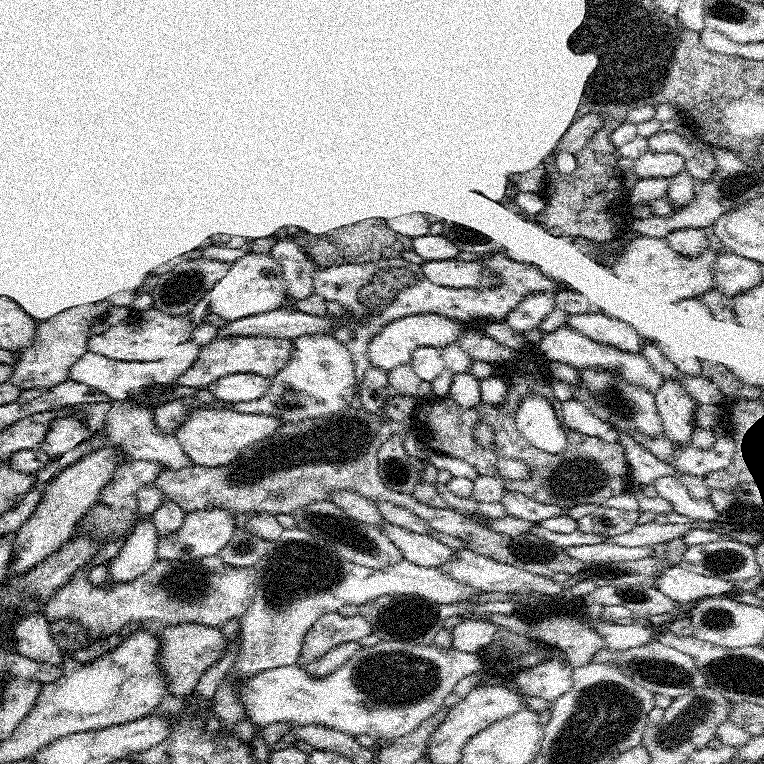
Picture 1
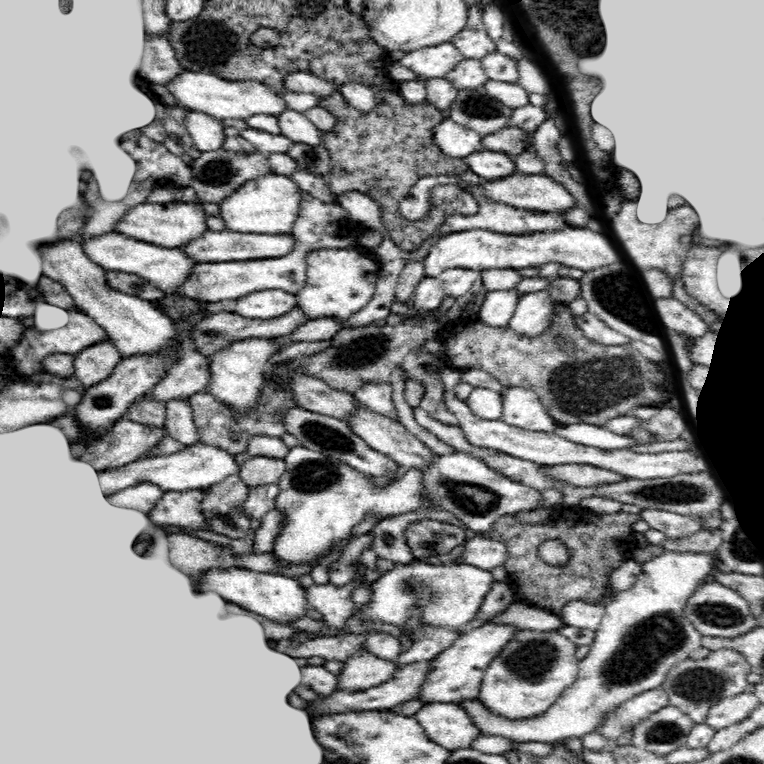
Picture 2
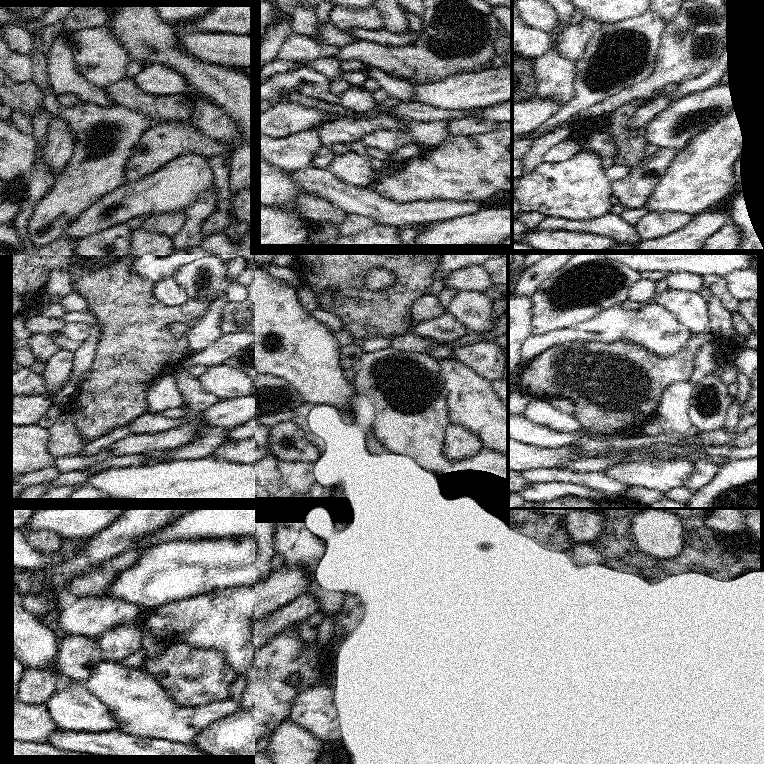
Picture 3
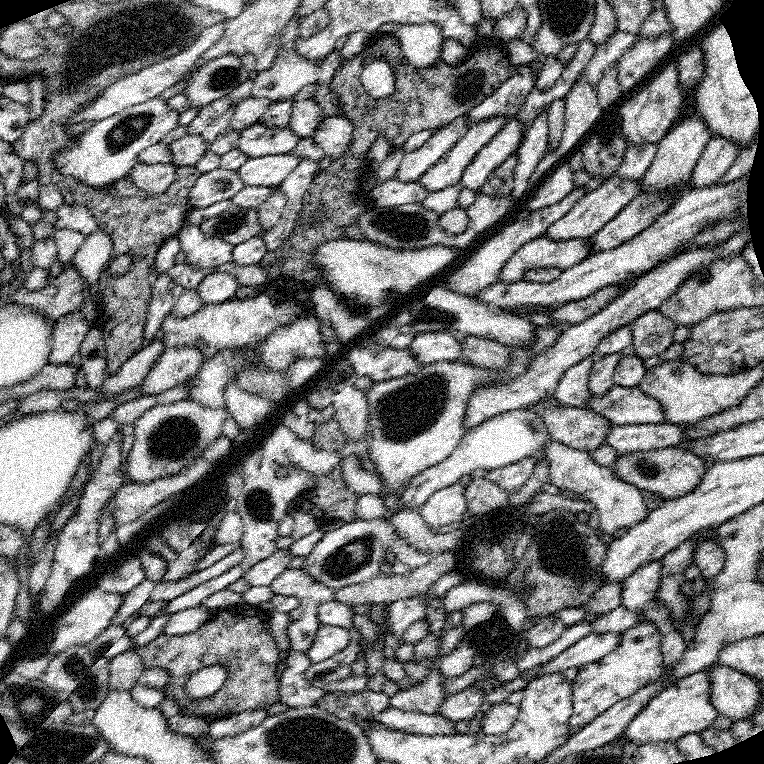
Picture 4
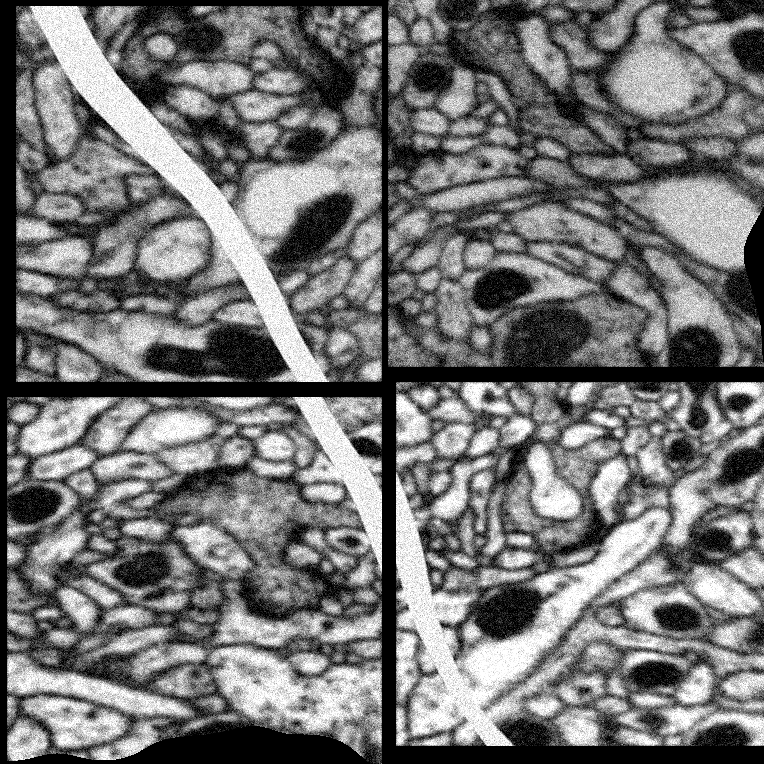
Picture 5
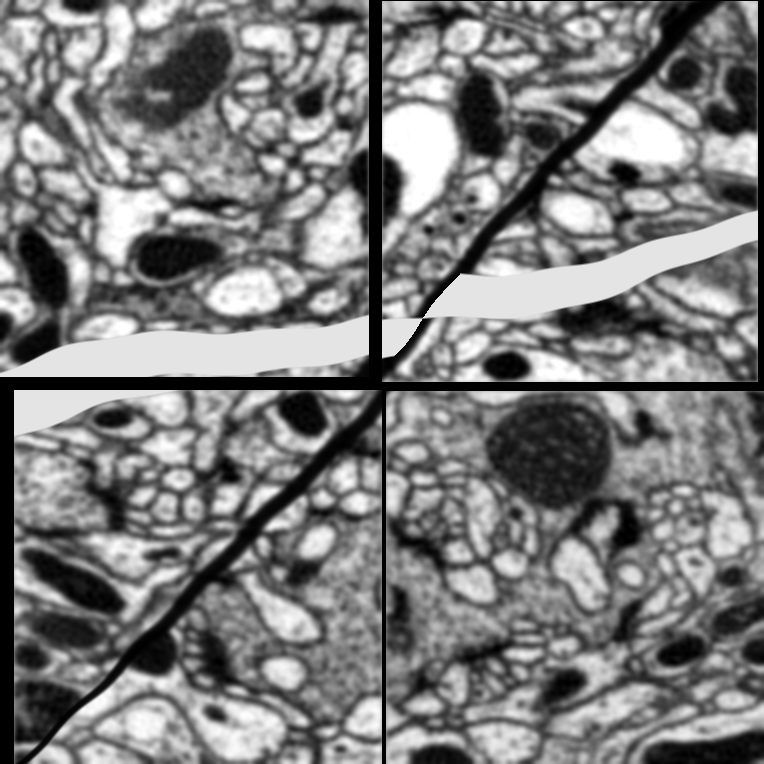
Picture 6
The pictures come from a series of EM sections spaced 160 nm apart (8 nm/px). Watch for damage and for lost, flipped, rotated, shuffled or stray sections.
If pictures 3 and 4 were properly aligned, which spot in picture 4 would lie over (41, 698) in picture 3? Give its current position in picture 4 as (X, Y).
(608, 409)

